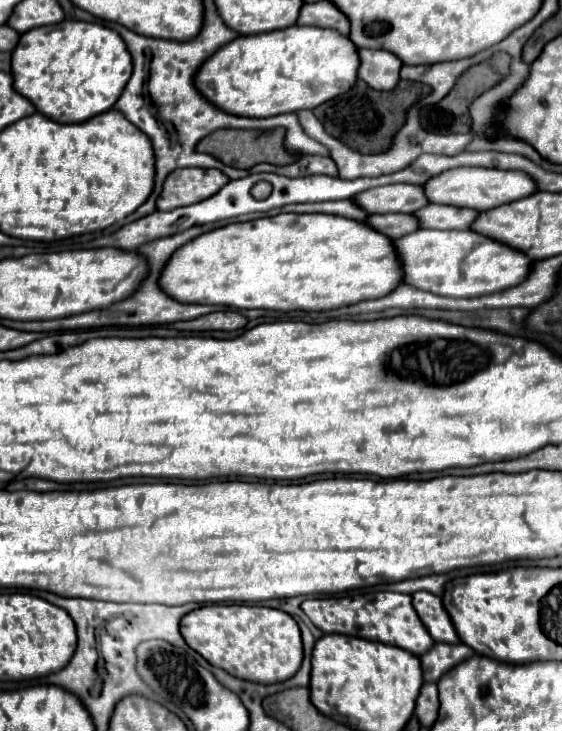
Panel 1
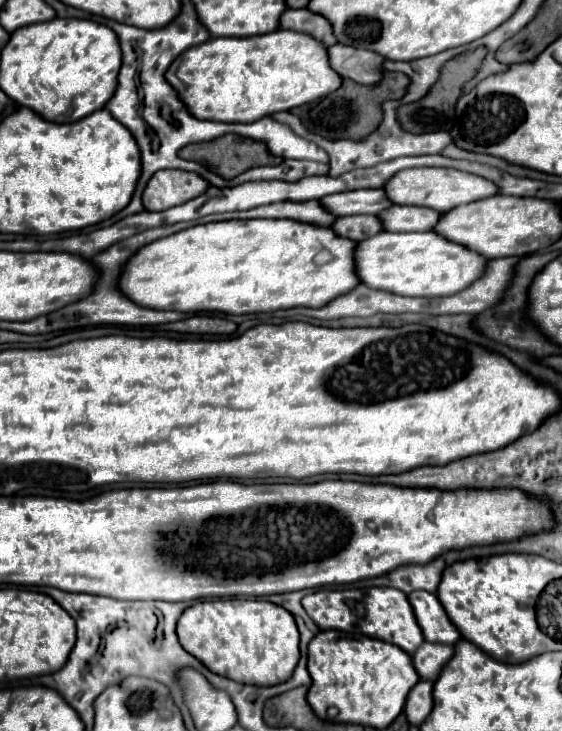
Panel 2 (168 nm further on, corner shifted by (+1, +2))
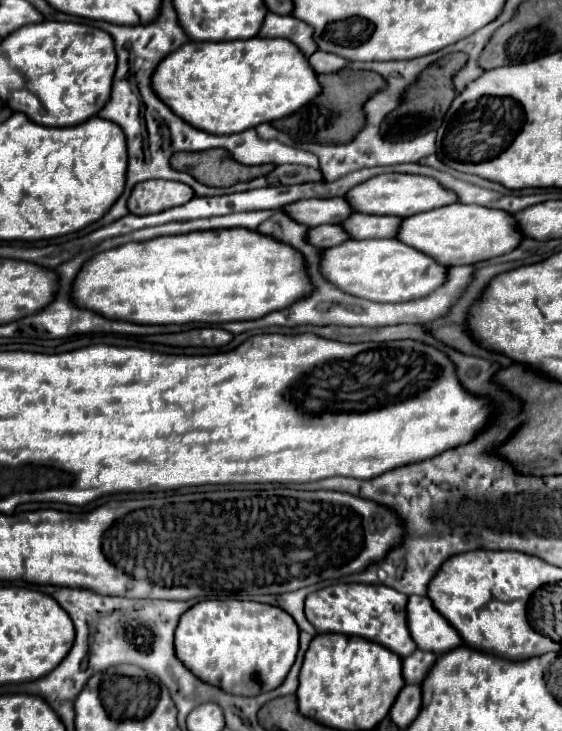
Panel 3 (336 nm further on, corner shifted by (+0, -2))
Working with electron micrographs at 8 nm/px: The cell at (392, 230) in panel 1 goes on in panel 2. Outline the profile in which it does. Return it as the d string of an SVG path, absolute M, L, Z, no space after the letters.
M343 216L331 224L331 230L341 238L361 242L363 238L383 232L383 226L377 216Z

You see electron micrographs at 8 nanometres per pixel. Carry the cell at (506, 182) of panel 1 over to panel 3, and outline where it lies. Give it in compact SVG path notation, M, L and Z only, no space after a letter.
M380 174L354 186L346 194L346 198L362 214L390 214L390 216L402 216L402 218L458 202L458 196L454 190L442 186L438 180L430 176L418 176L418 174Z

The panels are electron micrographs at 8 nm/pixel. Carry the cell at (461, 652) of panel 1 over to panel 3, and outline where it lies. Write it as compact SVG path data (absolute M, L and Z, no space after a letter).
M416 650L408 658L404 658L402 660L402 670L404 670L406 684L418 684L418 682L422 682L428 676L430 668L434 666L436 658L438 658L436 654L424 652L424 650Z

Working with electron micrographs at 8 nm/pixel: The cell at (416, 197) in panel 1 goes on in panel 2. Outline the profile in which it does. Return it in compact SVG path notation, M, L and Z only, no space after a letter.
M381 188L375 190L351 190L329 194L327 198L319 200L325 210L333 216L351 216L351 214L379 214L381 210L389 208L391 202L387 200Z

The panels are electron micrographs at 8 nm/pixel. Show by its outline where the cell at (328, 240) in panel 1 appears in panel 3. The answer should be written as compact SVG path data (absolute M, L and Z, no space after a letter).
M248 228L200 230L178 236L160 236L148 242L132 242L86 262L76 276L72 298L78 306L96 310L106 318L124 318L144 324L190 324L190 322L234 322L256 320L292 302L310 296L314 290L300 250L272 236Z

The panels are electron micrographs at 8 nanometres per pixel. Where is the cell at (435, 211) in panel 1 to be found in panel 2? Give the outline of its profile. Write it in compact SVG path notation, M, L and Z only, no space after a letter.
M389 206L389 210L383 210L377 218L387 232L425 232L433 230L439 212L421 206Z

